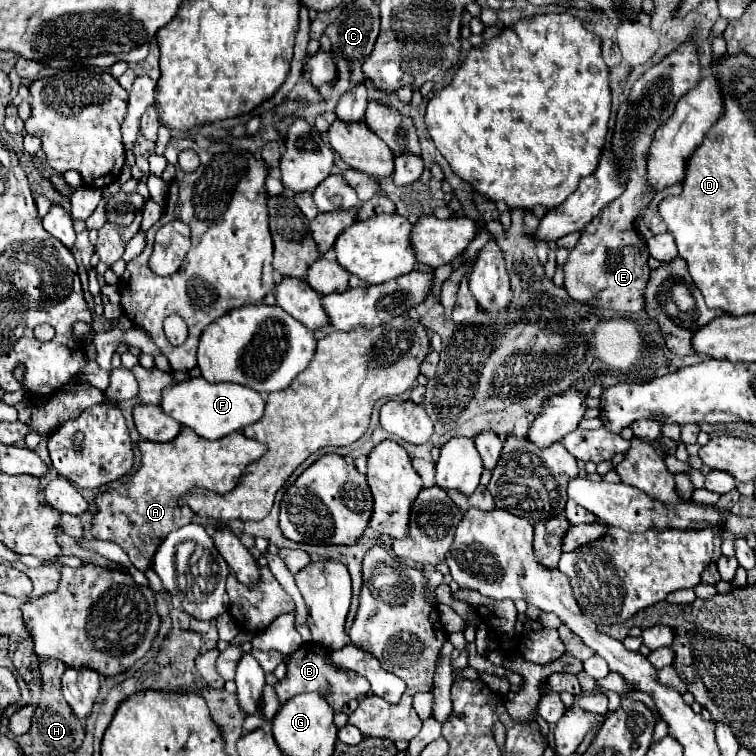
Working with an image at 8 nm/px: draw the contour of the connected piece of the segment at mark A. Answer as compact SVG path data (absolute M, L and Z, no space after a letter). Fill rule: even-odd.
M182 428L174 440L164 444L138 440L138 448L142 452L142 466L124 484L126 498L116 498L116 490L96 496L98 514L94 516L92 534L96 540L116 542L130 556L130 562L142 572L150 568L152 558L166 534L192 521L192 510L187 506L178 506L182 494L194 486L208 488L216 494L230 492L238 484L246 464L260 458L268 450L266 444L246 438L242 432L226 434L218 440L204 440L188 428Z

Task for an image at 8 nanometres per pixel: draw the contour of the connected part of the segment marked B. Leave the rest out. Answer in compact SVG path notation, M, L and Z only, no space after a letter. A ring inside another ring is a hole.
M302 644L294 654L290 654L290 658L288 658L288 674L284 676L284 680L280 680L276 684L276 692L278 692L280 704L284 704L286 700L290 700L292 696L302 694L302 692L318 692L328 700L328 704L334 708L334 712L342 712L342 706L346 702L350 702L354 698L364 698L370 692L370 684L360 674L336 666L330 660L330 652L324 650L322 646L318 646L318 644Z

